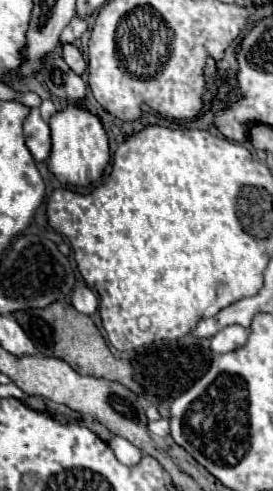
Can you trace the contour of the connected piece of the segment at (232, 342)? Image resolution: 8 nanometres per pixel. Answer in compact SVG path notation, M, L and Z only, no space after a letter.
M231 325L221 329L215 337L211 337L211 351L213 353L229 353L235 351L237 347L245 345L247 339L247 329L239 327L239 325Z

